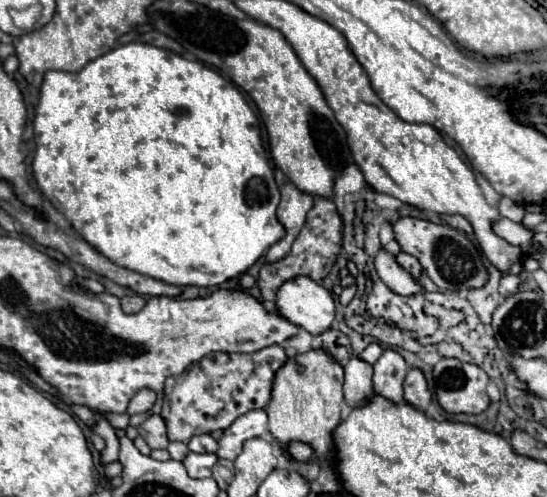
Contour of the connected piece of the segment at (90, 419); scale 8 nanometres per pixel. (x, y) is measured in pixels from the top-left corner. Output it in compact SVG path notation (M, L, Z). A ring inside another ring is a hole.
M70 405L70 408L73 413L89 427L93 427L96 424L97 418L89 408L80 405Z

